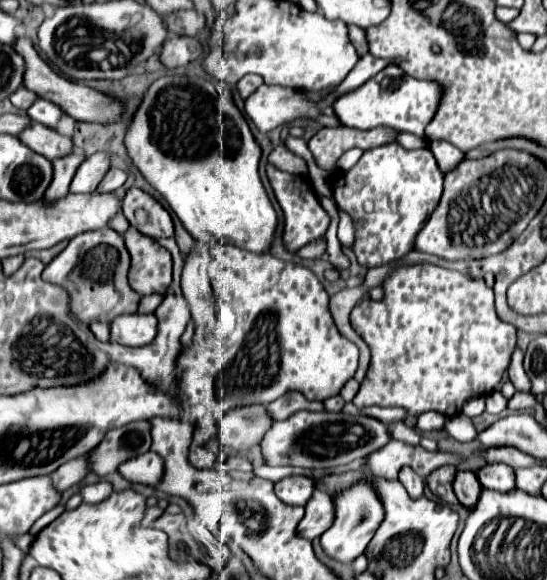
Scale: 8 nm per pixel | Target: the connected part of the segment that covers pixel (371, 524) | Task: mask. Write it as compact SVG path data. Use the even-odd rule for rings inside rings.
M357 481L355 485L335 493L333 505L335 505L335 519L333 525L321 535L321 545L329 557L341 563L351 563L365 551L371 537L375 535L375 529L381 525L383 503L379 501L379 495L375 493L375 485L371 485L371 481Z

